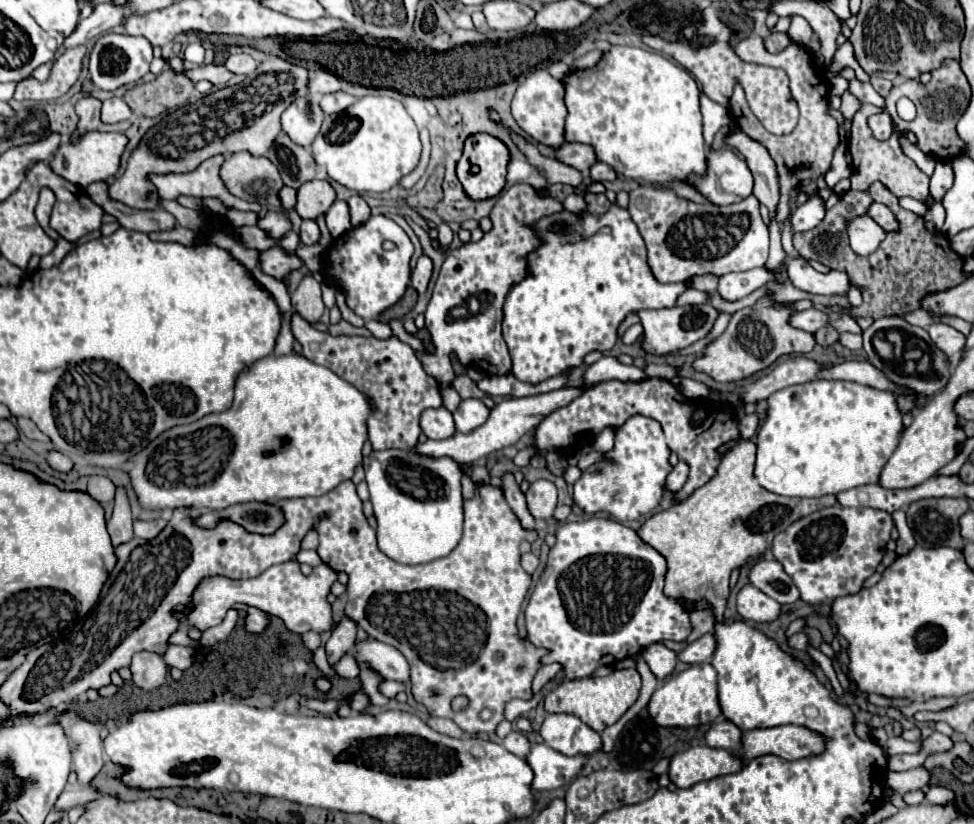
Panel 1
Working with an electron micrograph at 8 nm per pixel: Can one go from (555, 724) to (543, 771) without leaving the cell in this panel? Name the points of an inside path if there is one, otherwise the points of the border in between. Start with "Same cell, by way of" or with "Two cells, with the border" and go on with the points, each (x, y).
Two cells, with the border (540, 740), (546, 742), (552, 749), (559, 751), (562, 755), (570, 757), (585, 755), (587, 758)

